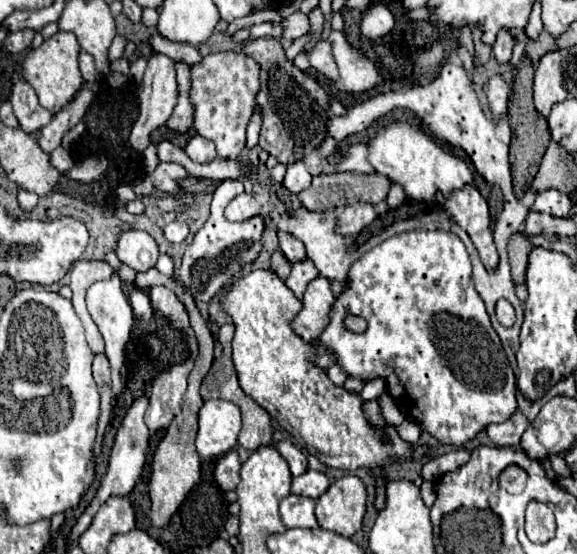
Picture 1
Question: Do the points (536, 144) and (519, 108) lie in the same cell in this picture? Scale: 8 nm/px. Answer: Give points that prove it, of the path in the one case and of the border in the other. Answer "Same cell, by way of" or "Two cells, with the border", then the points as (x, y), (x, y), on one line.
Same cell, by way of (530, 126)

